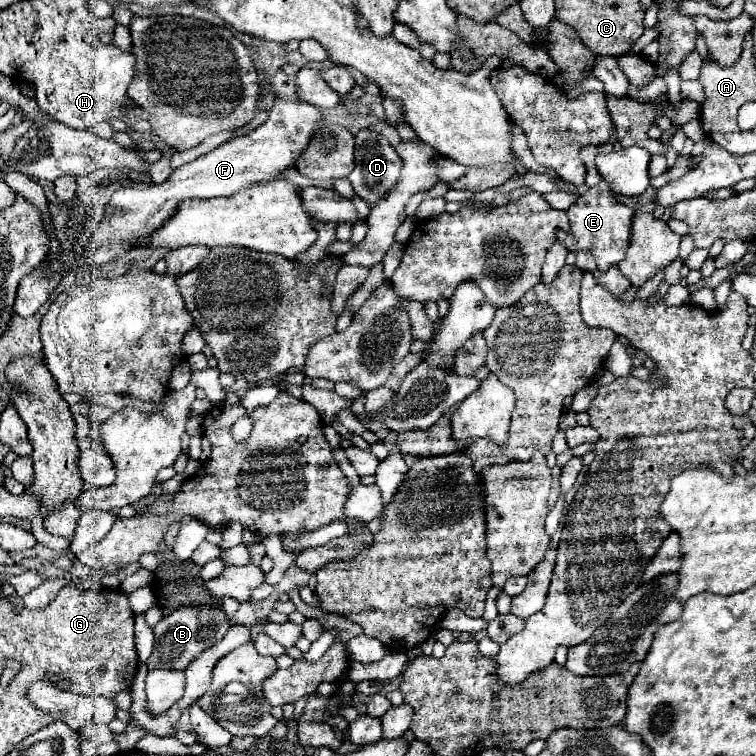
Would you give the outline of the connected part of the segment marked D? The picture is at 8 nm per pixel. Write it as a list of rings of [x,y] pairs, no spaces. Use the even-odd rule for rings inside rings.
[[[362,131],[356,135],[356,167],[354,171],[348,175],[356,195],[360,195],[364,201],[370,203],[370,207],[374,207],[388,189],[394,187],[400,171],[402,171],[402,159],[398,157],[398,153],[390,147],[390,143],[386,141],[386,137],[382,137],[376,131]]]

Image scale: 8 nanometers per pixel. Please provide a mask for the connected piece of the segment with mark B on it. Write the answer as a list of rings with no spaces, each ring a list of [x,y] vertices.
[[[180,607],[154,627],[154,651],[148,657],[148,669],[186,669],[198,653],[220,641],[230,629],[228,615],[222,607]]]

